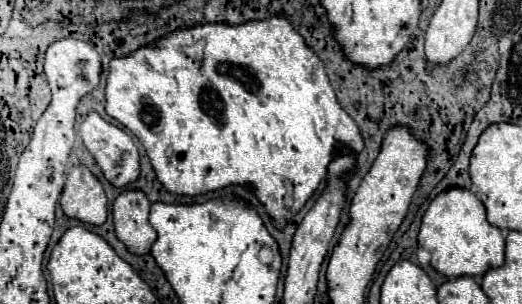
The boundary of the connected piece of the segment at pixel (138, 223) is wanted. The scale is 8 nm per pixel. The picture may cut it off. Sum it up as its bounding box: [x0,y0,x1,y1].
[113,190,157,254]

